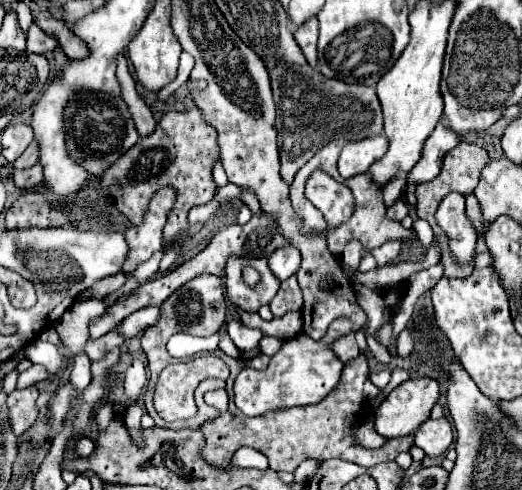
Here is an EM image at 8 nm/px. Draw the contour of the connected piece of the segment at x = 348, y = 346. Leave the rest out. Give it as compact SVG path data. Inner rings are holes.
M349 333L349 335L341 337L341 339L337 339L337 341L333 343L333 351L335 351L335 355L337 355L343 363L349 363L351 359L355 359L355 357L359 355L359 347L357 347L357 343L355 343L355 333Z

